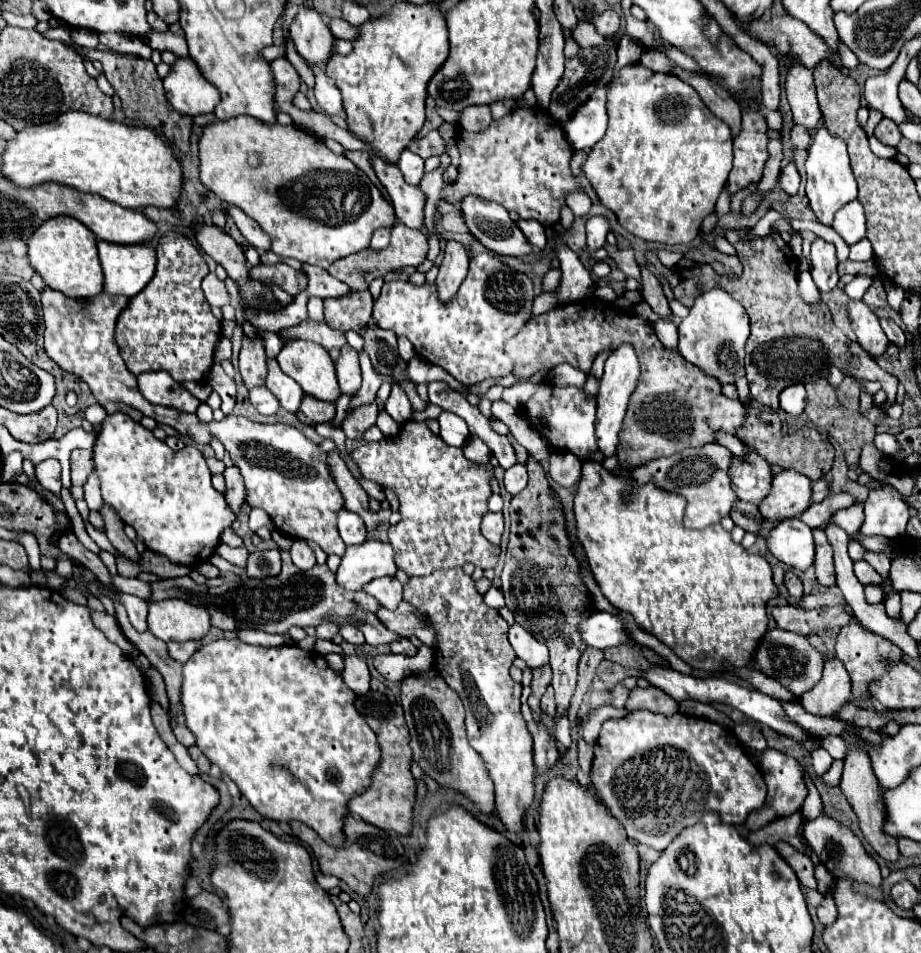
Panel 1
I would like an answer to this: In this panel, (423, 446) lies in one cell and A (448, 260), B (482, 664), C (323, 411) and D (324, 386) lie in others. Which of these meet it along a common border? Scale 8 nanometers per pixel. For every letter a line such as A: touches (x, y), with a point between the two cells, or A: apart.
A: apart
B: touches (434, 570)
C: apart
D: apart

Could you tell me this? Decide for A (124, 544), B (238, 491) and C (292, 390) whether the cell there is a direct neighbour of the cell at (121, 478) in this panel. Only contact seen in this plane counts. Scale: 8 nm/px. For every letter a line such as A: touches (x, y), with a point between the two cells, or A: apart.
A: touches (115, 511)
B: touches (228, 505)
C: apart

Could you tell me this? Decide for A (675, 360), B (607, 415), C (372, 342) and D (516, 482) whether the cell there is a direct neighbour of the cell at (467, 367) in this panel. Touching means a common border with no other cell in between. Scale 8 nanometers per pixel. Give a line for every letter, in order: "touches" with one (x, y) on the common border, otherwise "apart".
A: touches (507, 341)
B: apart
C: touches (385, 328)
D: apart

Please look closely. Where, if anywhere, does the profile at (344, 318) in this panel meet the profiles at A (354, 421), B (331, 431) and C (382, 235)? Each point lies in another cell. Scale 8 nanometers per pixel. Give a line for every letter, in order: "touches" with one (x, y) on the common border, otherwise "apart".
A: apart
B: apart
C: apart

